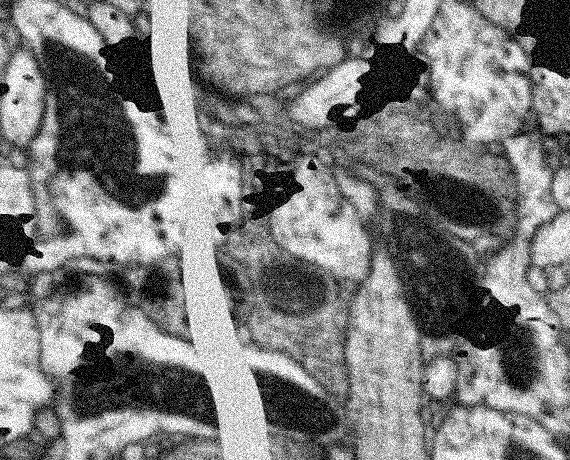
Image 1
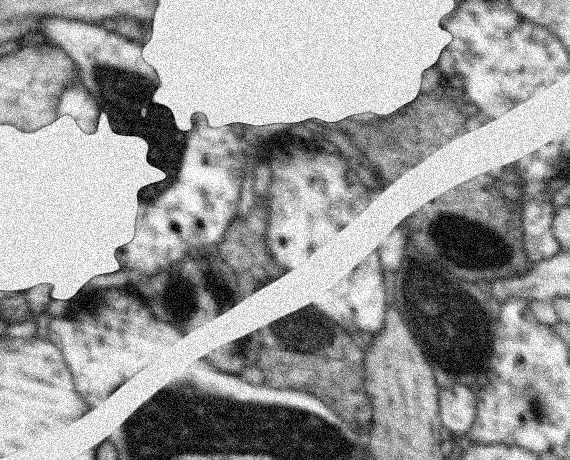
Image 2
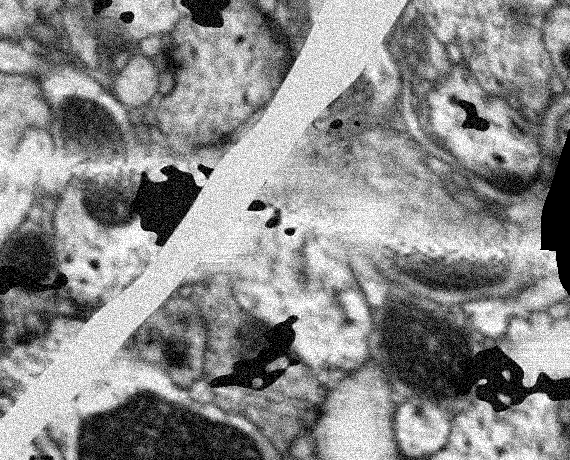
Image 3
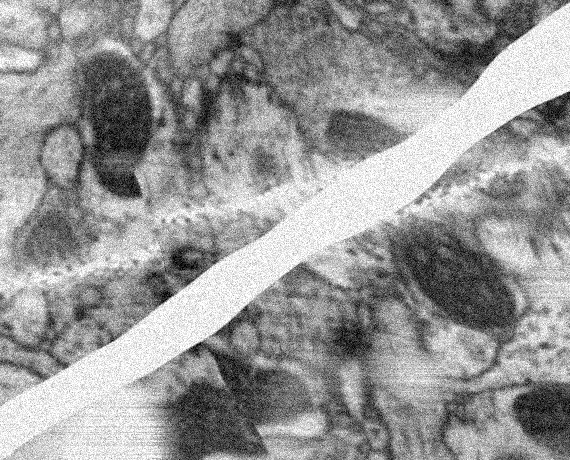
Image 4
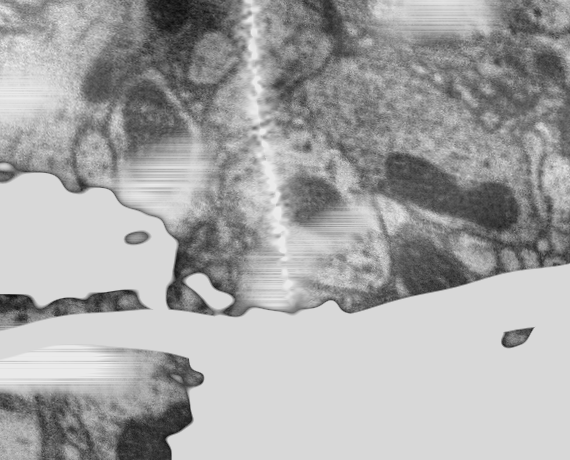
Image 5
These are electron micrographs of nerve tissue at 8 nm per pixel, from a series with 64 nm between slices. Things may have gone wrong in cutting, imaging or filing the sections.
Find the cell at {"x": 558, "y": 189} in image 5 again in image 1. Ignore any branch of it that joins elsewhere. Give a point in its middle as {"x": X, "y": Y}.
{"x": 567, "y": 187}

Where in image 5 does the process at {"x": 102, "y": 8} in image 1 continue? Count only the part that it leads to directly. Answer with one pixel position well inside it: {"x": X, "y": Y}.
{"x": 214, "y": 58}

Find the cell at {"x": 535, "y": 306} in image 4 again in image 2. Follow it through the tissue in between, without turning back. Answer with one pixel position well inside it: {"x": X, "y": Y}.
{"x": 536, "y": 396}

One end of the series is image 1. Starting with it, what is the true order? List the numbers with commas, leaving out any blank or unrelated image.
1, 2, 3, 4, 5

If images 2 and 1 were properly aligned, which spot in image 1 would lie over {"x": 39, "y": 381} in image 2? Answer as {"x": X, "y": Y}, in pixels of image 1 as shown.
{"x": 1, "y": 359}

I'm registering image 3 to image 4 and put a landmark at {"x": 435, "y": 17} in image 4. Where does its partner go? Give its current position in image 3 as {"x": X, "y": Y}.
{"x": 475, "y": 138}

